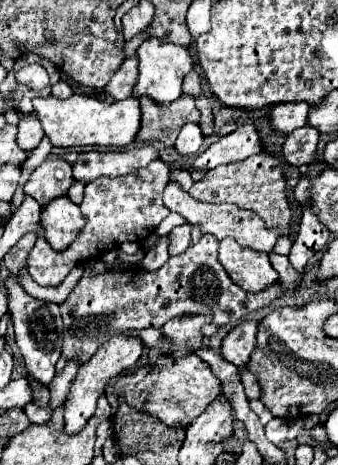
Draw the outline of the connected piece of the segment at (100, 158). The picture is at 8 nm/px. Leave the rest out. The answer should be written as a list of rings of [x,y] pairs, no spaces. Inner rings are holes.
[[[149,144],[127,152],[81,152],[73,164],[73,178],[83,184],[89,184],[101,176],[117,178],[145,168],[157,158],[157,150]]]

